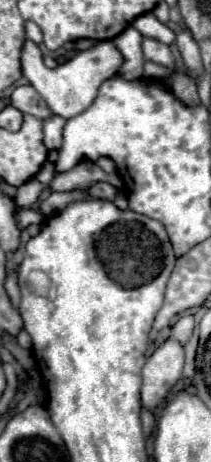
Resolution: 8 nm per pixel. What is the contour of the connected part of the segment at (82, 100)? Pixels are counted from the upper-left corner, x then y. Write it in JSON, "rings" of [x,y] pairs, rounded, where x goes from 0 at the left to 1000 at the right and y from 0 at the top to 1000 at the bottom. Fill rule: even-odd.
{"rings":[[[128,87],[109,100],[109,117],[100,117],[100,143],[109,143],[109,165],[137,169],[147,186],[204,208],[204,216],[223,221],[232,238],[261,251],[289,255],[346,255],[365,247],[384,247],[403,234],[422,234],[422,225],[450,216],[469,182],[507,169],[526,169],[536,160],[564,156],[583,130],[583,117],[545,104],[545,95],[526,87],[488,87],[460,91],[441,104],[365,113],[336,130],[280,139],[270,147],[223,147],[213,139],[194,139],[194,108],[166,91]]]}

